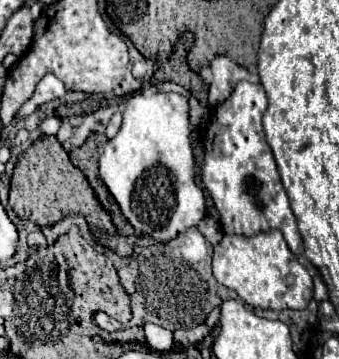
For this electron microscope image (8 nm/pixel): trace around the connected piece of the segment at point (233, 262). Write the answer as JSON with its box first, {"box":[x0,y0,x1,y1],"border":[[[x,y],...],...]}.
{"box":[213,231,313,309],"border":[[[267,231],[253,237],[223,235],[223,239],[215,245],[213,275],[221,285],[233,289],[255,309],[305,309],[313,299],[311,275],[289,251],[281,231]]]}

